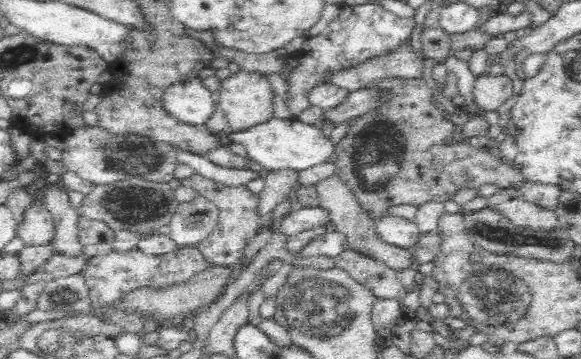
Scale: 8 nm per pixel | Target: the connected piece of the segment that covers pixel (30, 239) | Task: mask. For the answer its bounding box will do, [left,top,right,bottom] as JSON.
[16,203,56,247]

